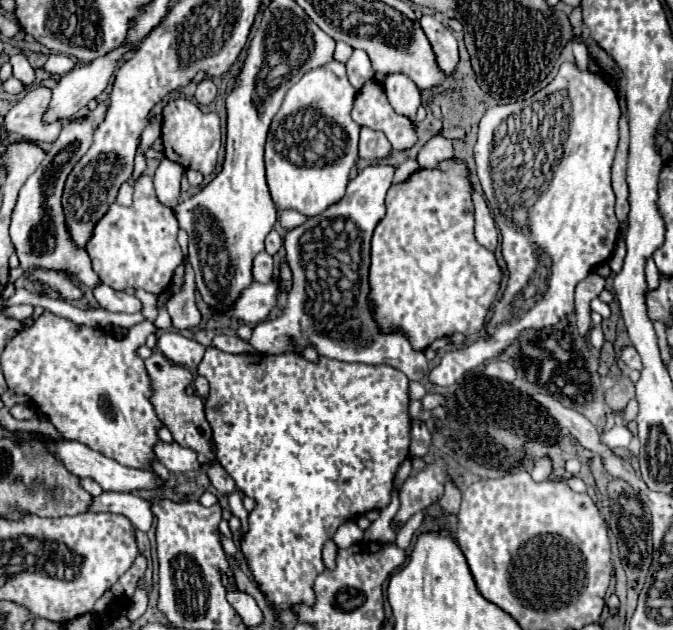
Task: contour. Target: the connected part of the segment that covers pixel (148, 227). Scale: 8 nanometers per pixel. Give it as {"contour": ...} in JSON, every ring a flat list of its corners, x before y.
{"contour":[[144,174,140,180,134,182,134,202,132,202,132,206,124,208,120,204,112,204,108,208,108,212,98,220,96,228,92,230,92,236,86,244,86,250,92,258,94,272,110,288,126,290,128,286,132,286,136,290,144,288,152,294,162,294,162,292,168,290,174,270,182,264,182,250,180,250,180,244,176,240,176,232,178,232,178,220,176,220,172,208,166,208,164,204,158,202,158,198,154,194,152,178]]}

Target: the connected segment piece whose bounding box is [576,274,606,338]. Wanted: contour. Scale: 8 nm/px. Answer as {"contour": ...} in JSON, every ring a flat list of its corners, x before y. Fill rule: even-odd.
{"contour":[[590,274,576,286,576,324,582,338,586,338,590,332,590,300,596,298,604,286,606,278,600,274]]}

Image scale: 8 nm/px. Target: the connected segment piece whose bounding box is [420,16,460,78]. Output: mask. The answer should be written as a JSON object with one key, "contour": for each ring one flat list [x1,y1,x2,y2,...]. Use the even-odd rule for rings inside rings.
{"contour":[[422,16,420,26,432,44,438,68,444,72,446,78,452,78,452,74,456,72,458,60,460,60,458,42,456,42,454,34,436,16]]}

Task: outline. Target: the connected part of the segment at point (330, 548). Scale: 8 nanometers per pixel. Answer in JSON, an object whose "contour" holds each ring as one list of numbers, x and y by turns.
{"contour":[[328,540,324,544,324,564,328,570,336,568,336,556,338,556,338,546,334,544,334,540]]}

